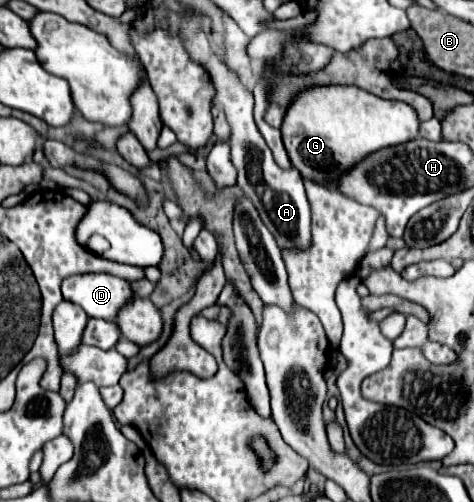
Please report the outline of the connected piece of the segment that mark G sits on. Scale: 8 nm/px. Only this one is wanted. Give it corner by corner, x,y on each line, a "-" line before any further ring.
323,86
301,92
295,98
283,120
281,134
291,164
303,178
335,188
339,178
369,154
415,140
419,126
421,120
415,108
405,102
383,100
357,86

